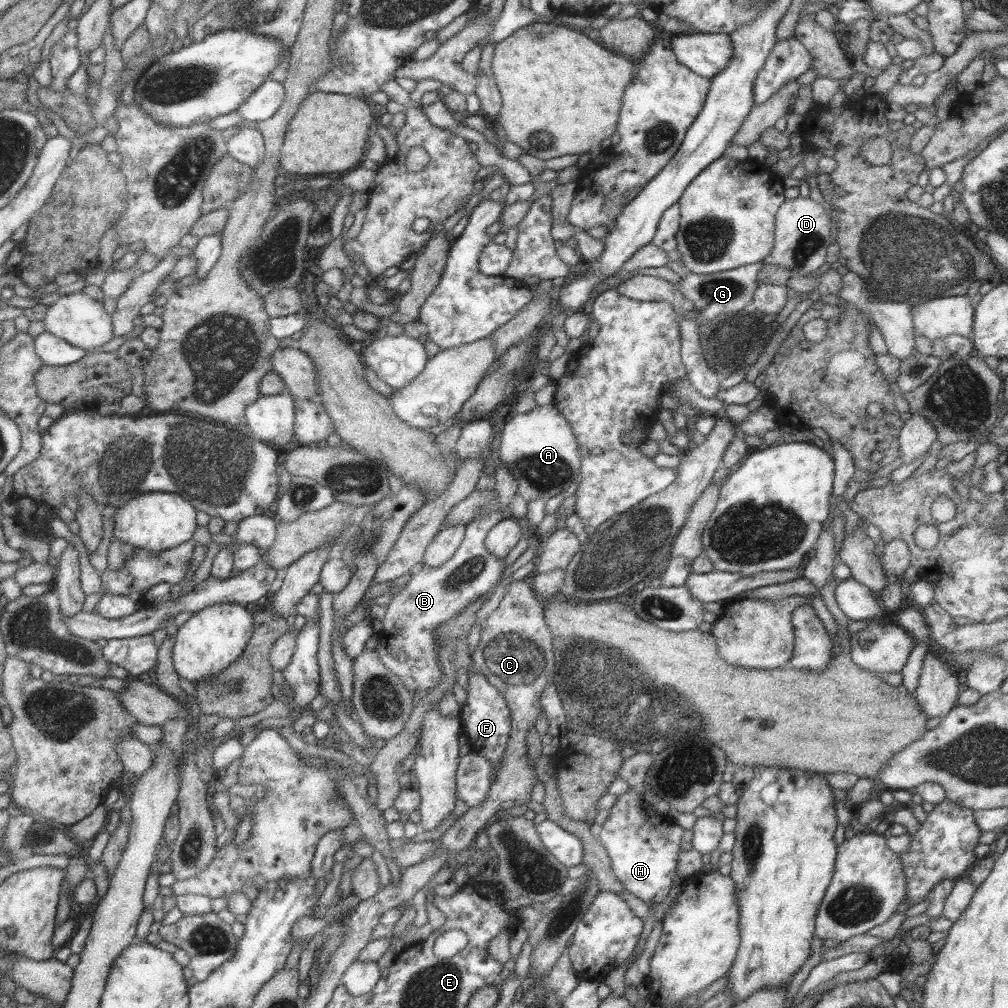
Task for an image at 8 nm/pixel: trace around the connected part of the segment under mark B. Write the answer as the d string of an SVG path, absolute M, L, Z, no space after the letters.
M499 509L487 517L470 521L465 525L465 534L453 557L439 567L419 565L411 574L409 581L404 584L405 587L393 595L393 599L385 606L385 614L380 620L381 629L375 634L376 643L373 650L379 655L379 660L387 667L387 670L399 677L412 694L415 688L426 691L435 686L441 676L440 664L436 657L435 628L441 622L455 618L454 616L463 610L467 603L473 602L485 594L487 590L491 590L493 584L504 572L503 559L493 558L484 546L487 532L497 522L500 522L504 515L505 513Z

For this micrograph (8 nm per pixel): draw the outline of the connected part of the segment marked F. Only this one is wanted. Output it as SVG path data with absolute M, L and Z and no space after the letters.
M469 674L465 702L460 706L459 719L469 750L492 762L491 779L495 776L500 756L511 732L510 710L503 695L482 674Z

